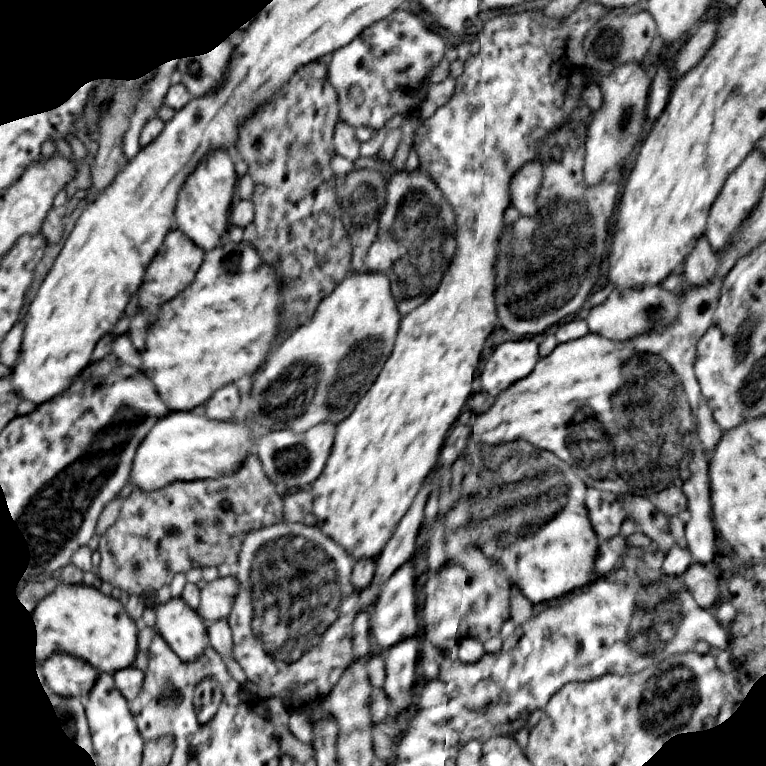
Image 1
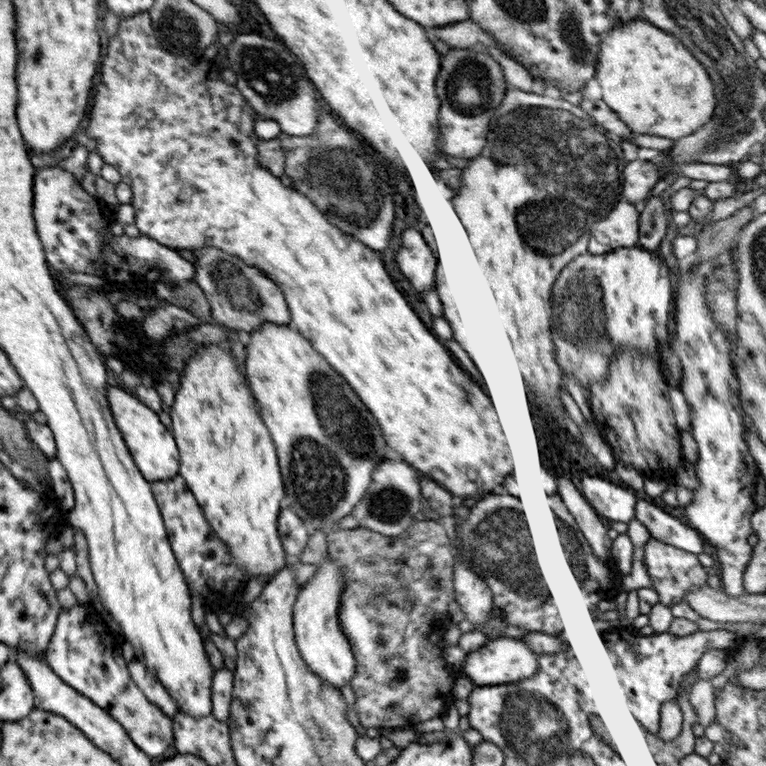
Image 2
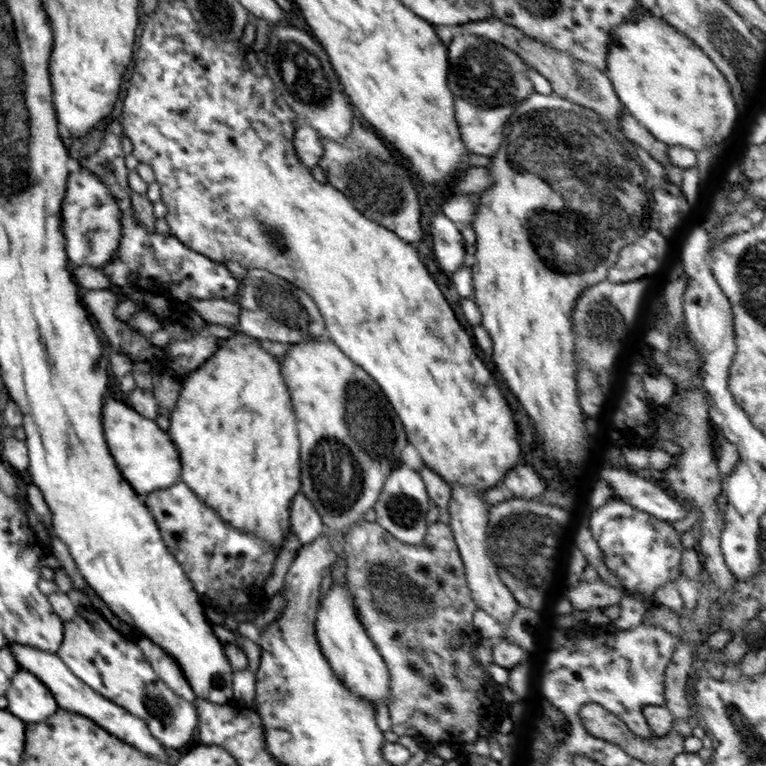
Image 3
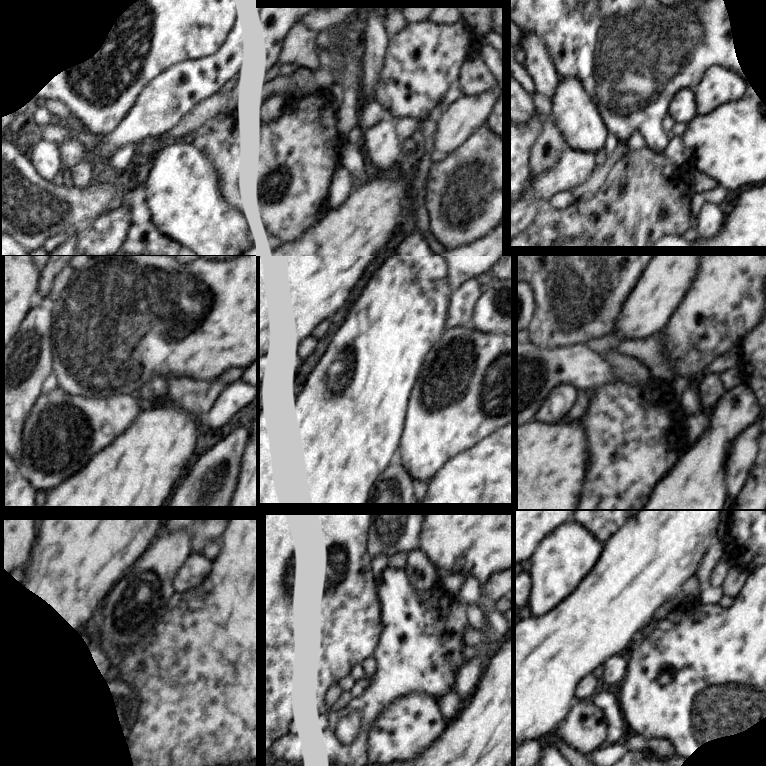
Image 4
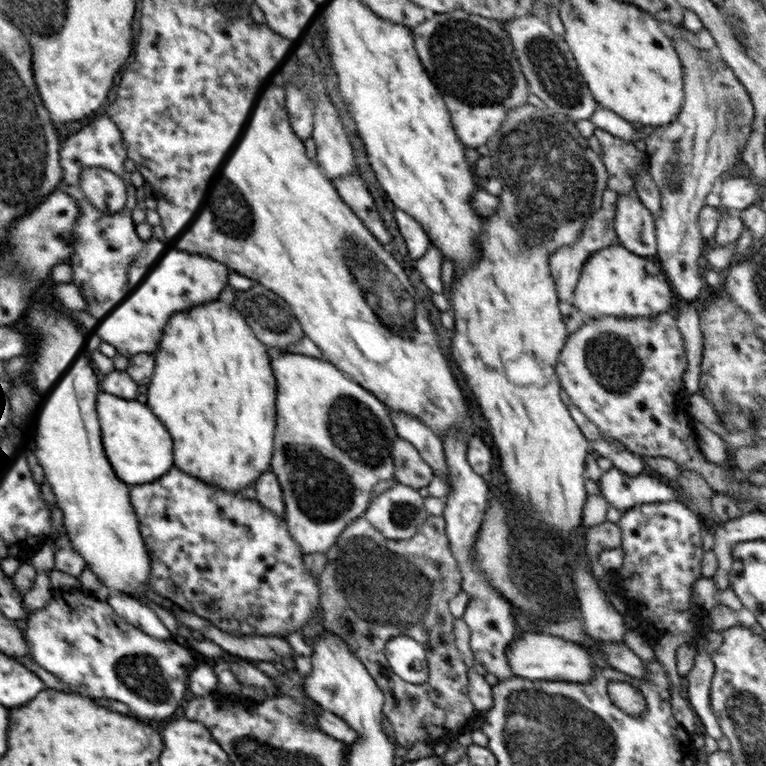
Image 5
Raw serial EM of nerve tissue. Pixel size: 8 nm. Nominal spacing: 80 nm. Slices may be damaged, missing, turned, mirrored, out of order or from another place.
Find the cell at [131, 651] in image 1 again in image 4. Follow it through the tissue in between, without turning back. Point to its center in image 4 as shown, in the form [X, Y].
[736, 142]

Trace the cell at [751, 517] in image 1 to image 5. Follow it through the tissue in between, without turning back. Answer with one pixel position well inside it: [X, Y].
[628, 63]

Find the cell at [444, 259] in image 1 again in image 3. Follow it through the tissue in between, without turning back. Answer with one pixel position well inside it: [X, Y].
[276, 311]

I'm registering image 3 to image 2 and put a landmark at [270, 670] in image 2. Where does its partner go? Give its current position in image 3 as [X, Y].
[296, 662]

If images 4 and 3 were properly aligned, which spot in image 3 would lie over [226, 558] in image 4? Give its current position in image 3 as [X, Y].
[312, 178]

